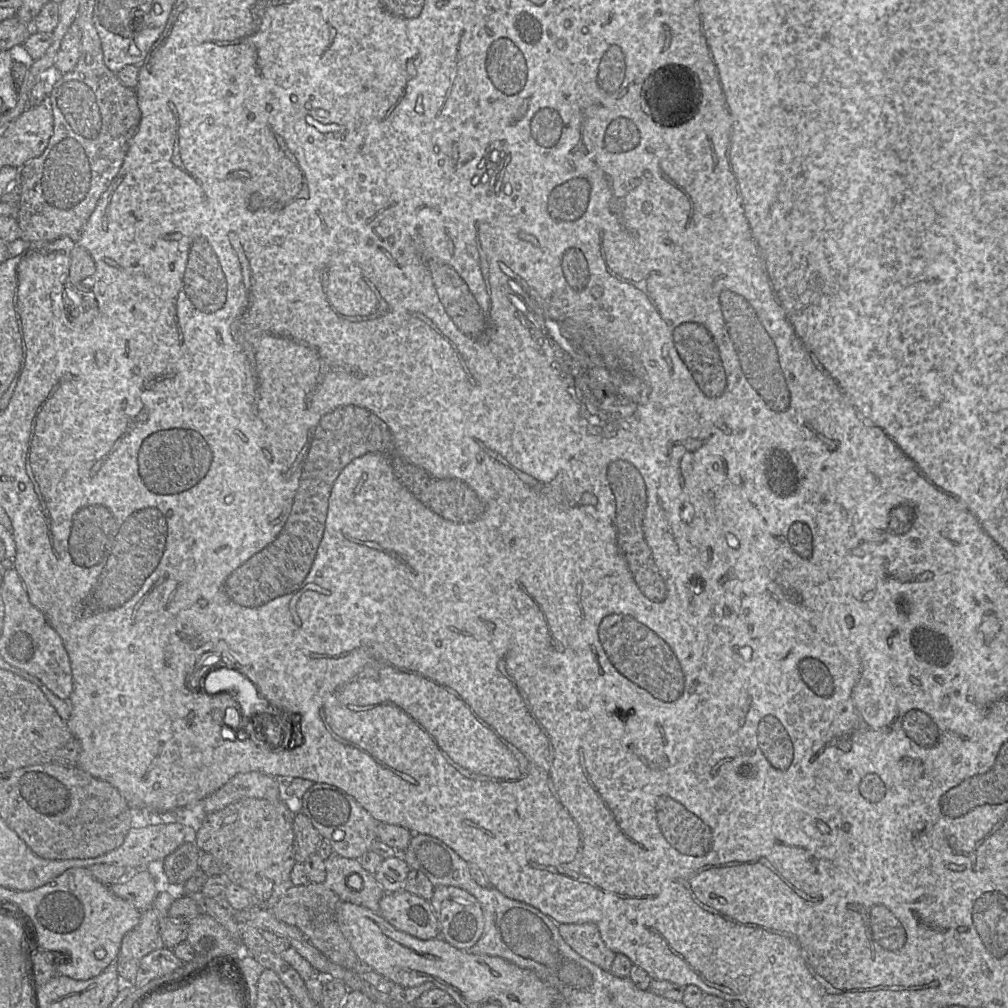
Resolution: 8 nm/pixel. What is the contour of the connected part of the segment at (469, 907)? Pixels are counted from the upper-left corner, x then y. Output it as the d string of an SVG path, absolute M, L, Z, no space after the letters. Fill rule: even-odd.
M437 886L430 903L438 921L440 937L464 950L468 950L479 940L484 929L484 916L480 902L472 894L456 886Z

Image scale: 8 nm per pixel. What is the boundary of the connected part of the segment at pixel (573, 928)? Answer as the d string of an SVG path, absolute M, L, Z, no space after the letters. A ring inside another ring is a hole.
M594 923L559 924L558 930L565 943L580 956L605 971L611 969L616 954L605 945Z

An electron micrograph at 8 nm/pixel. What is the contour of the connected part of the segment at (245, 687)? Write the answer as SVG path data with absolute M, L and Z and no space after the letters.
M221 669L210 673L203 682L201 692L209 695L218 693L232 694L240 708L242 720L245 720L245 704L255 700L258 691L254 684L237 670Z

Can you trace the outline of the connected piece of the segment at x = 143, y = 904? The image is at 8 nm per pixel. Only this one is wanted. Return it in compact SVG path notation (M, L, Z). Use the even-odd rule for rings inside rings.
M147 870L130 872L130 877L110 886L110 889L116 896L130 902L140 911L152 907L159 894L154 878Z

